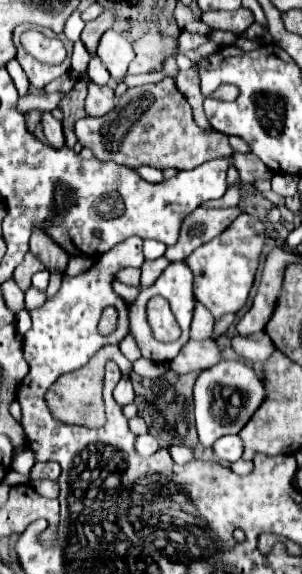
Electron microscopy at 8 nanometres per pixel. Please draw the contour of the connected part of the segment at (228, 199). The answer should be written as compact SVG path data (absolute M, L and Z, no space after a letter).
M238 181L236 185L232 185L222 199L216 199L216 201L206 201L204 207L236 207L238 201L240 201L240 195L242 195L242 183Z

